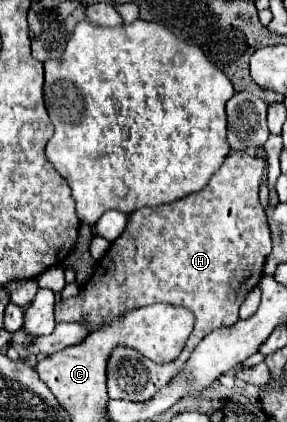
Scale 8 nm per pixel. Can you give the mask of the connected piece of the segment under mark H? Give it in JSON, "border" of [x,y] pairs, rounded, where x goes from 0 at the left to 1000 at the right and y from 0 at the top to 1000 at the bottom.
{"border":[[[805,355],[784,374],[777,393],[735,417],[728,436],[672,455],[645,469],[624,469],[596,483],[561,483],[533,493],[484,493],[477,502],[443,512],[443,540],[436,550],[380,583],[380,592],[359,602],[359,611],[338,621],[331,645],[303,664],[303,673],[275,687],[268,701],[247,701],[233,711],[192,716],[192,758],[199,763],[289,763],[317,768],[317,787],[394,768],[415,749],[519,725],[533,716],[582,716],[659,730],[686,763],[679,777],[638,825],[638,839],[589,863],[547,863],[519,848],[491,844],[463,825],[408,820],[394,825],[373,863],[373,924],[380,943],[408,948],[470,948],[505,953],[533,943],[533,934],[568,919],[659,853],[666,834],[749,777],[812,773],[833,758],[833,725],[847,720],[854,701],[902,673],[916,659],[916,626],[930,602],[944,597],[944,559],[937,559],[937,531],[923,498],[902,479],[902,436],[909,417],[923,408],[923,384],[895,370],[868,370],[861,360],[819,360]]]}

